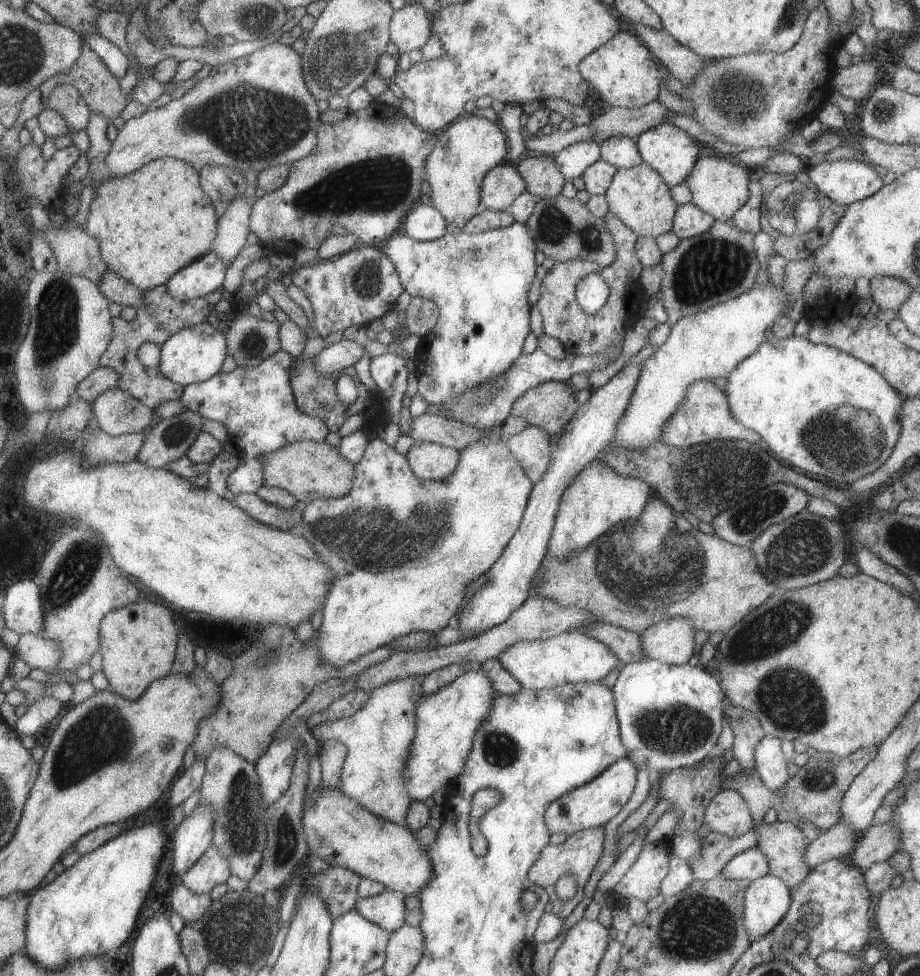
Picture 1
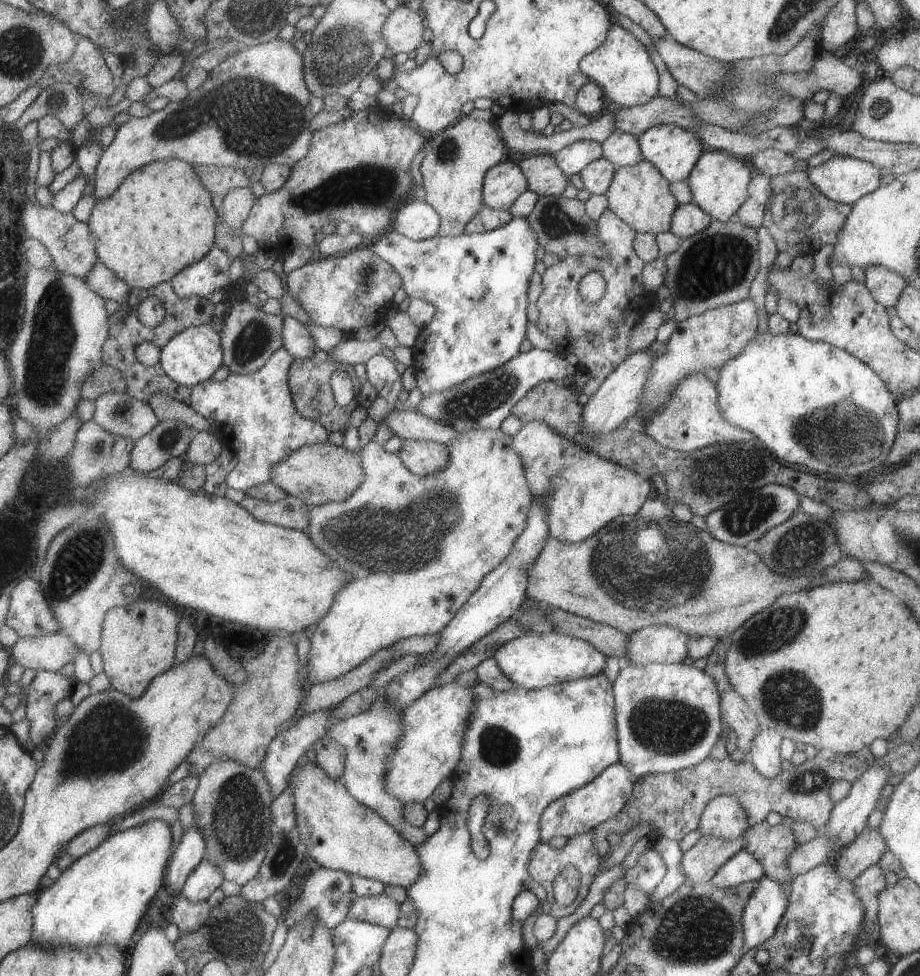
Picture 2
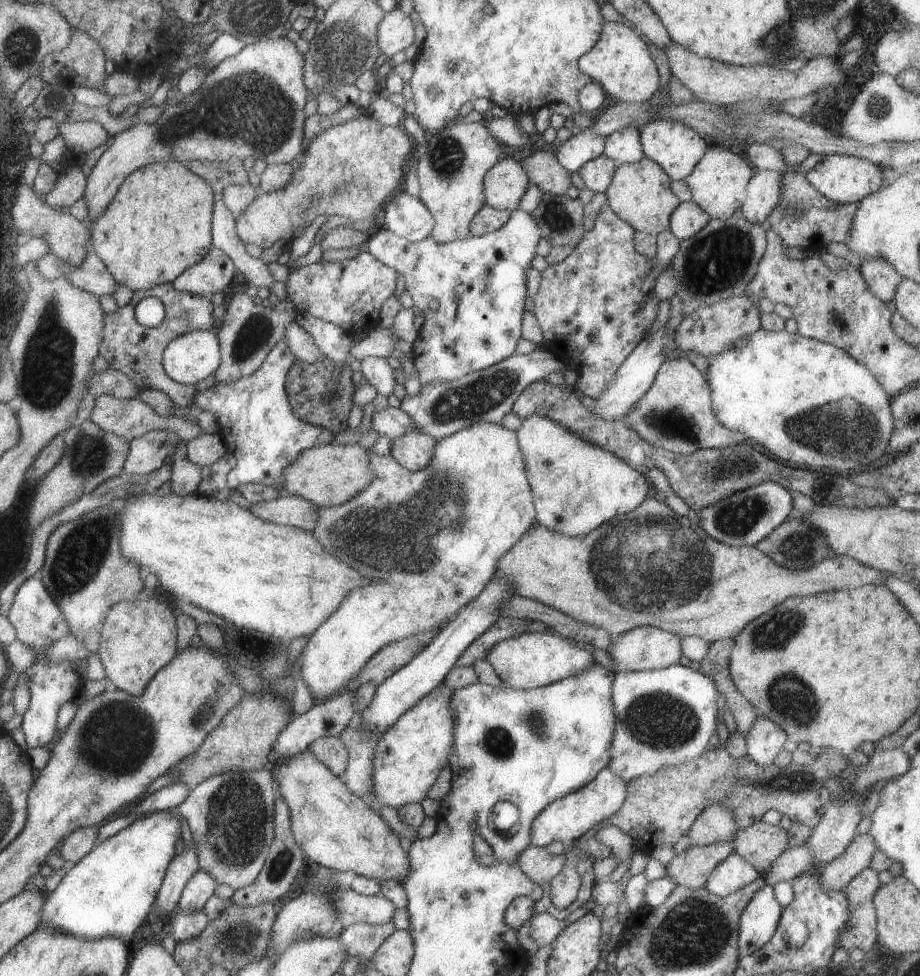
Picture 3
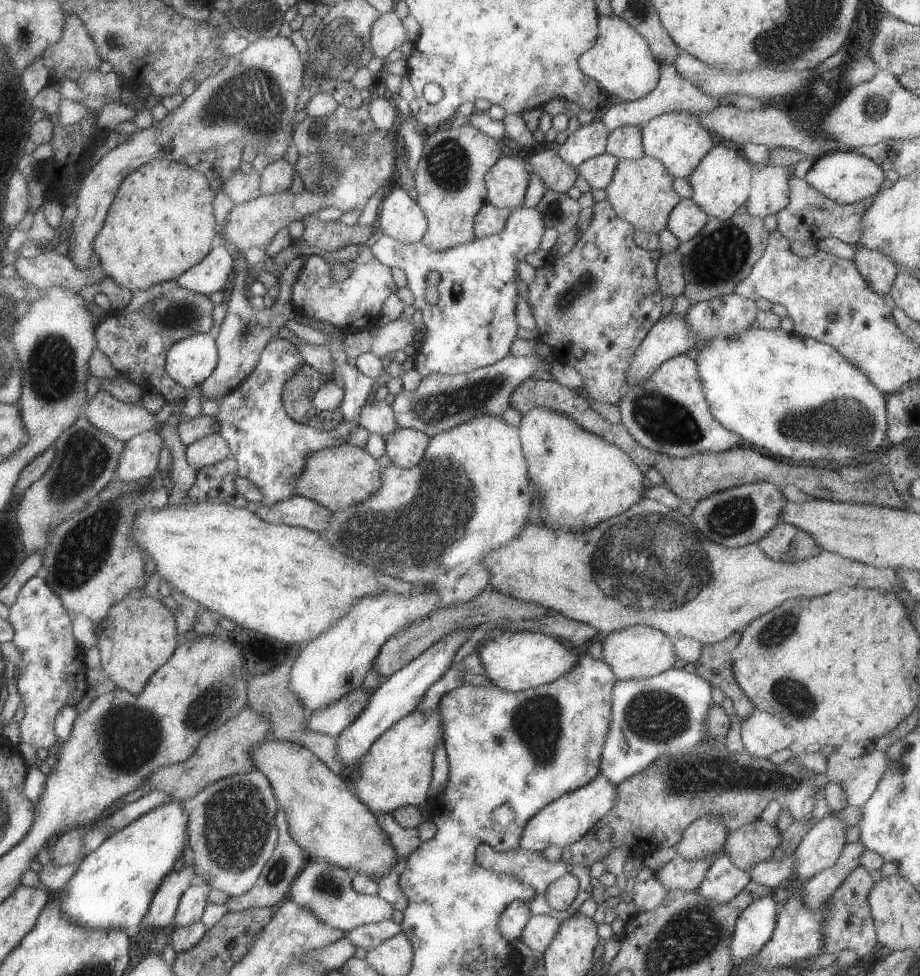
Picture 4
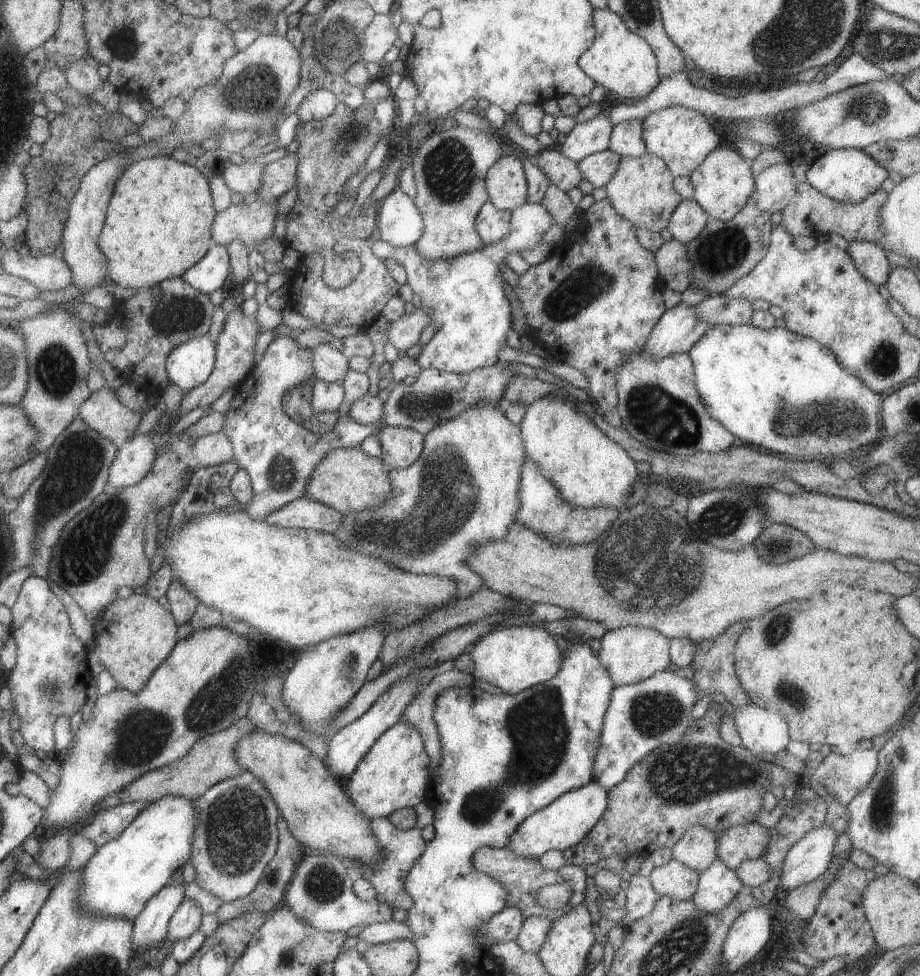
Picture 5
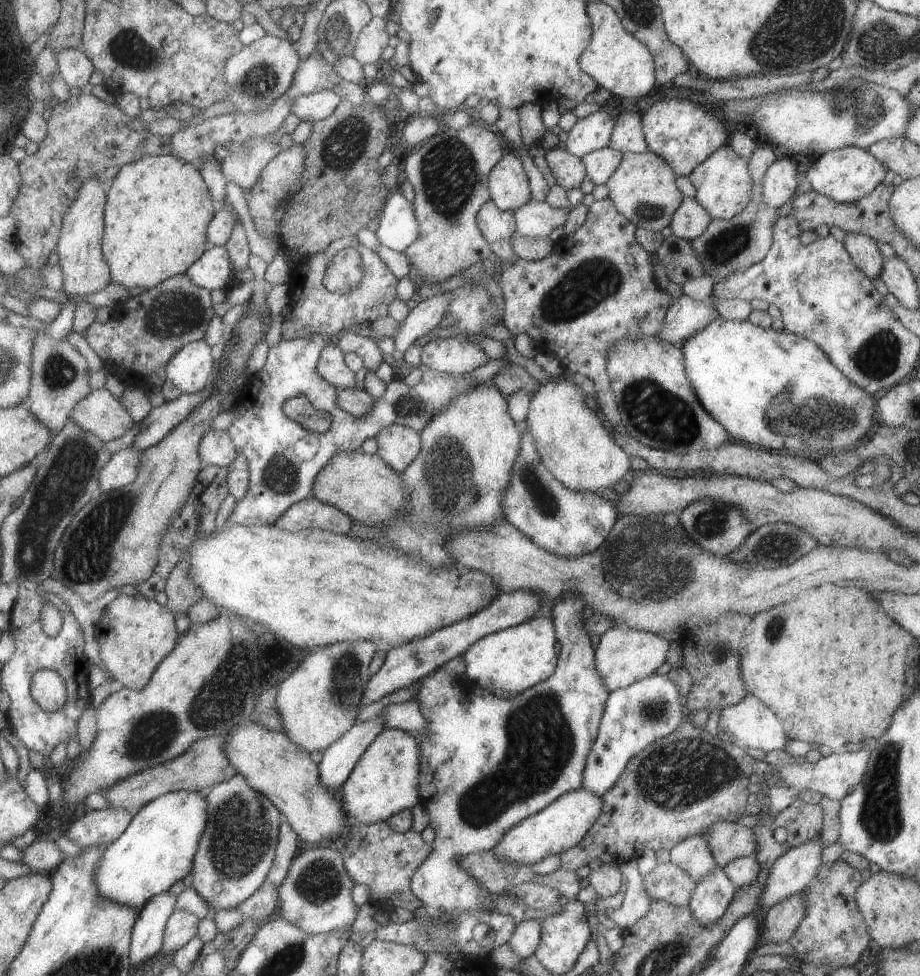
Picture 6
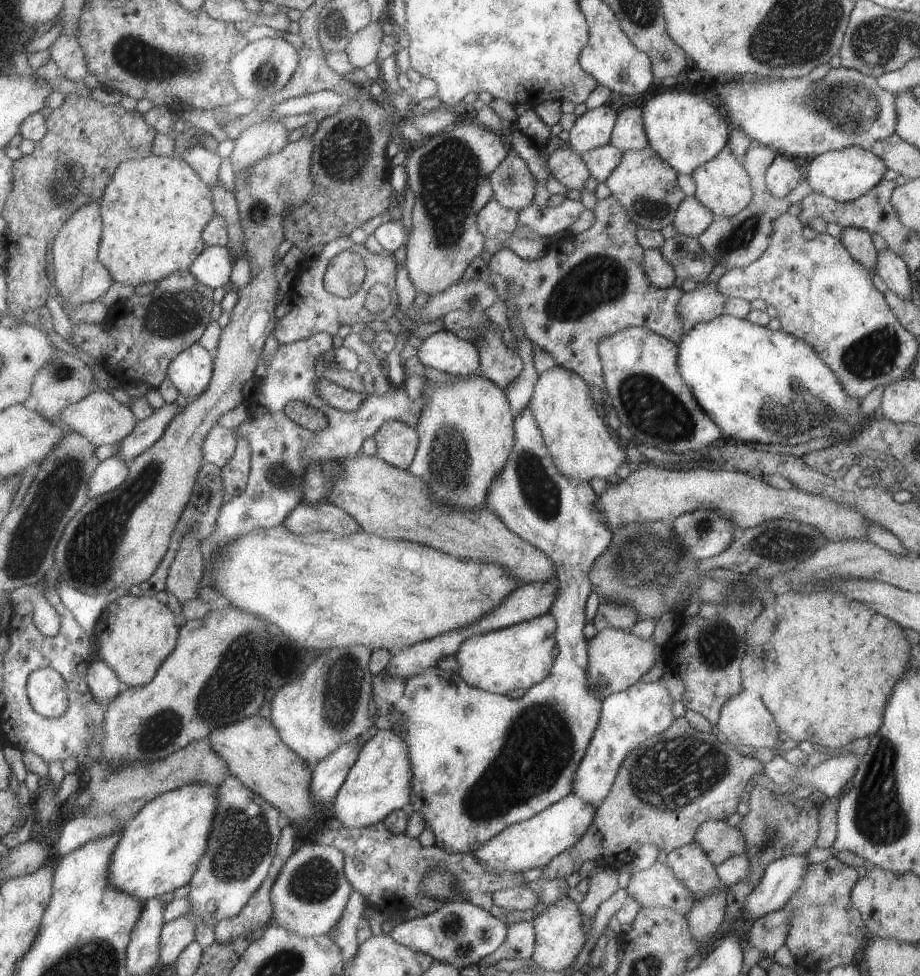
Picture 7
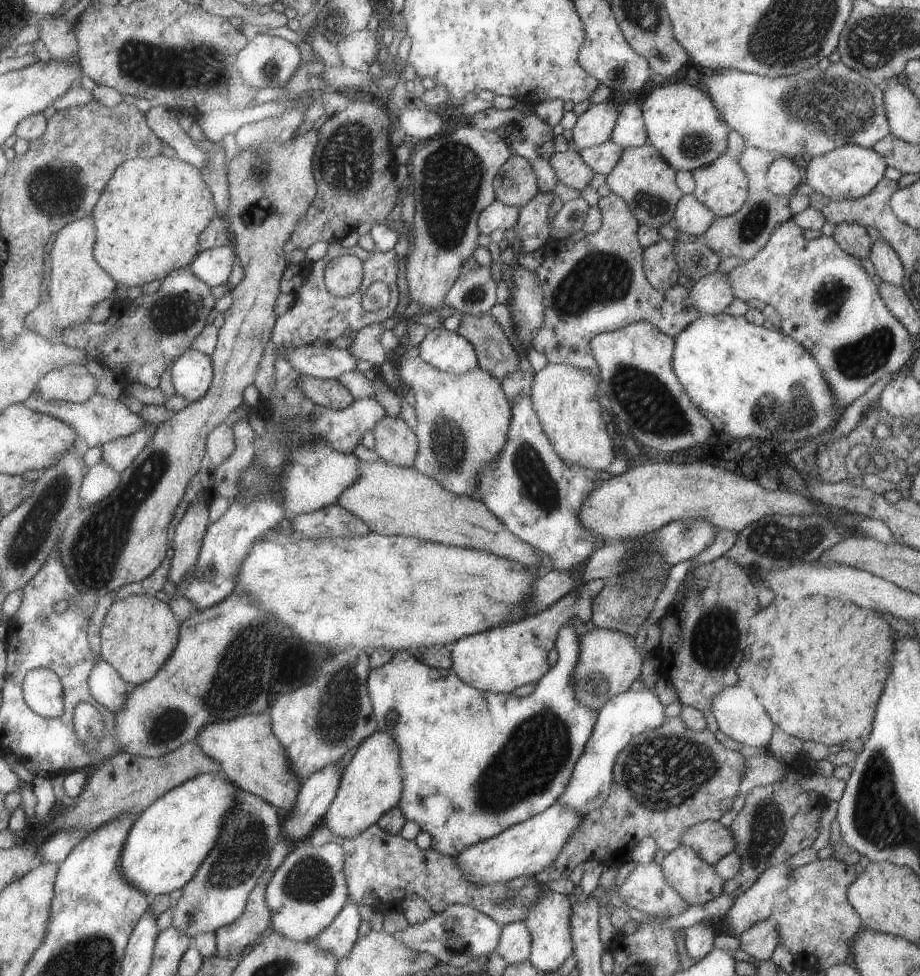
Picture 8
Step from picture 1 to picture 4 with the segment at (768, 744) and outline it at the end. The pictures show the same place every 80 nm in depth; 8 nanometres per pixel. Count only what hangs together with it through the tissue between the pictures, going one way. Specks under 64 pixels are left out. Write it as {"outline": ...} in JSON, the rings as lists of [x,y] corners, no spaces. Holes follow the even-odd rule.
{"outline":[[[753,709],[747,718],[741,719],[739,728],[744,750],[754,757],[767,758],[793,741],[779,717],[759,709]]]}

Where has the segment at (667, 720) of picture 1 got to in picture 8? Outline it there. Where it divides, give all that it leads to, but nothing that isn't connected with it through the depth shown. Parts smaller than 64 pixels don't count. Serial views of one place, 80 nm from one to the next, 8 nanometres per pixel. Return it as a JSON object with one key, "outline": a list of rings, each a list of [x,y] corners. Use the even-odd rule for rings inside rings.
{"outline":[[[649,688],[637,691],[628,689],[622,694],[609,698],[599,708],[591,736],[583,748],[583,754],[575,762],[569,782],[567,782],[563,794],[559,794],[559,798],[555,802],[559,806],[571,808],[571,810],[583,815],[599,808],[610,792],[613,762],[615,762],[616,756],[619,756],[623,746],[630,742],[631,738],[635,738],[637,734],[659,728],[661,722],[665,720],[664,709],[665,706],[659,702],[657,694],[651,692]]]}

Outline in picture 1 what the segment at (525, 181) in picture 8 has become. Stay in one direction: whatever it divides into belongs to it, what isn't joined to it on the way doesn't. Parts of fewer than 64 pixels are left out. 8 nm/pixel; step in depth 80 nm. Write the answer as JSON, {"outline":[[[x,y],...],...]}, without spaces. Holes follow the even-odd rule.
{"outline":[[[497,164],[490,168],[483,177],[480,194],[482,208],[494,211],[505,211],[526,190],[525,181],[511,164]]]}

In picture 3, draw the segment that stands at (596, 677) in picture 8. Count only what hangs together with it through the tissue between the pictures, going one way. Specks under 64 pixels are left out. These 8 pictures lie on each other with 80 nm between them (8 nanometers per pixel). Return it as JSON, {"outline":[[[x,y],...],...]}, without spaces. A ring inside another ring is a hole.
{"outline":[[[637,627],[622,635],[613,638],[608,650],[611,659],[613,672],[634,673],[637,671],[650,671],[653,669],[662,669],[678,662],[681,656],[679,637],[665,632],[664,630],[652,627]]]}

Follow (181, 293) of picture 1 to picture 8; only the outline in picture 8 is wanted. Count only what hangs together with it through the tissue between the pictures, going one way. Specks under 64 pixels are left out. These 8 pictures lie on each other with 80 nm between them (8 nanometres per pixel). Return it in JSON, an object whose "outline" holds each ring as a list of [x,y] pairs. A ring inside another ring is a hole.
{"outline":[[[232,243],[201,250],[187,269],[206,286],[226,284],[233,262],[237,260]]]}

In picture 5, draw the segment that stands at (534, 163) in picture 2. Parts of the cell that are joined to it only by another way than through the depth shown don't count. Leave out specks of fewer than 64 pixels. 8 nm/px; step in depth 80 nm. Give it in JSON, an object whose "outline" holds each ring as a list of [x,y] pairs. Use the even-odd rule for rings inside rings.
{"outline":[[[541,149],[533,162],[548,178],[549,182],[563,192],[577,187],[579,180],[582,178],[577,163],[570,158],[564,157],[559,150]]]}

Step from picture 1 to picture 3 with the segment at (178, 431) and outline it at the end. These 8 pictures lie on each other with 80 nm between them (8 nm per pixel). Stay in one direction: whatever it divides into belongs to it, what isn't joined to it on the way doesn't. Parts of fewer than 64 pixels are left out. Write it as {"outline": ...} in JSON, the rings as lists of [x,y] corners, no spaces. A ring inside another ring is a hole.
{"outline":[[[149,431],[128,441],[121,472],[146,475],[157,470],[181,439],[173,431]]]}

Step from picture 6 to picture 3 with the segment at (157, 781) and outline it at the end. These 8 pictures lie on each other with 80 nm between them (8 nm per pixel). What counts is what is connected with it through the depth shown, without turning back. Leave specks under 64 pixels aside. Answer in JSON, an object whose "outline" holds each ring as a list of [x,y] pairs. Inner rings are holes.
{"outline":[[[244,693],[243,698],[230,708],[230,711],[219,721],[219,724],[203,739],[199,748],[190,754],[187,758],[182,758],[177,764],[174,764],[170,769],[167,769],[165,774],[168,774],[173,783],[184,784],[188,790],[193,790],[193,787],[206,778],[213,775],[220,775],[227,771],[258,771],[261,769],[269,769],[270,762],[268,760],[272,746],[276,741],[277,735],[282,731],[291,718],[291,704],[289,707],[284,707],[277,699],[271,695],[261,695],[258,700],[257,695]]]}

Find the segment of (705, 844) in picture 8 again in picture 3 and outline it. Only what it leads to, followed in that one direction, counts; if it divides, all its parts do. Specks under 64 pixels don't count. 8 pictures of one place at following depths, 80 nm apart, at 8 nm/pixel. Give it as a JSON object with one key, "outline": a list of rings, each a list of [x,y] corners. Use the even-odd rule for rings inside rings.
{"outline":[[[759,820],[737,829],[731,842],[732,852],[744,858],[762,875],[770,869],[775,857],[786,849],[787,831]]]}

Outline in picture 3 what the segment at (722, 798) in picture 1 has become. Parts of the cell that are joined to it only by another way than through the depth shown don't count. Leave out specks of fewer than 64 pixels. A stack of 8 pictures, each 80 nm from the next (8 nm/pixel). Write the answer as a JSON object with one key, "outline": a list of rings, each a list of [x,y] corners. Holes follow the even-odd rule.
{"outline":[[[713,803],[700,811],[685,835],[691,846],[705,846],[713,843],[728,843],[736,830],[732,811],[722,804]]]}

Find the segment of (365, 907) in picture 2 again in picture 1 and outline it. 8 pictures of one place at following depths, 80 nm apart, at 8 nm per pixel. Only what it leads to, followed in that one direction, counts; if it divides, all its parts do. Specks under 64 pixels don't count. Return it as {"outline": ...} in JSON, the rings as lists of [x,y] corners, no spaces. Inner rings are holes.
{"outline":[[[385,890],[372,897],[358,897],[354,908],[365,920],[375,923],[388,933],[403,926],[405,906],[403,899],[394,891]]]}

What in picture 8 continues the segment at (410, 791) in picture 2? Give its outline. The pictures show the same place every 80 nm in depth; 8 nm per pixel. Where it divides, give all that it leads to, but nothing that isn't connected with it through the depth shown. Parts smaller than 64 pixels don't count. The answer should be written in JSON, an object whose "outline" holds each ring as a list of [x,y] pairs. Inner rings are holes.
{"outline":[[[376,731],[365,738],[353,758],[344,767],[333,801],[329,804],[323,824],[341,838],[353,838],[372,826],[387,810],[397,807],[403,774],[399,768],[399,744],[386,732]]]}

